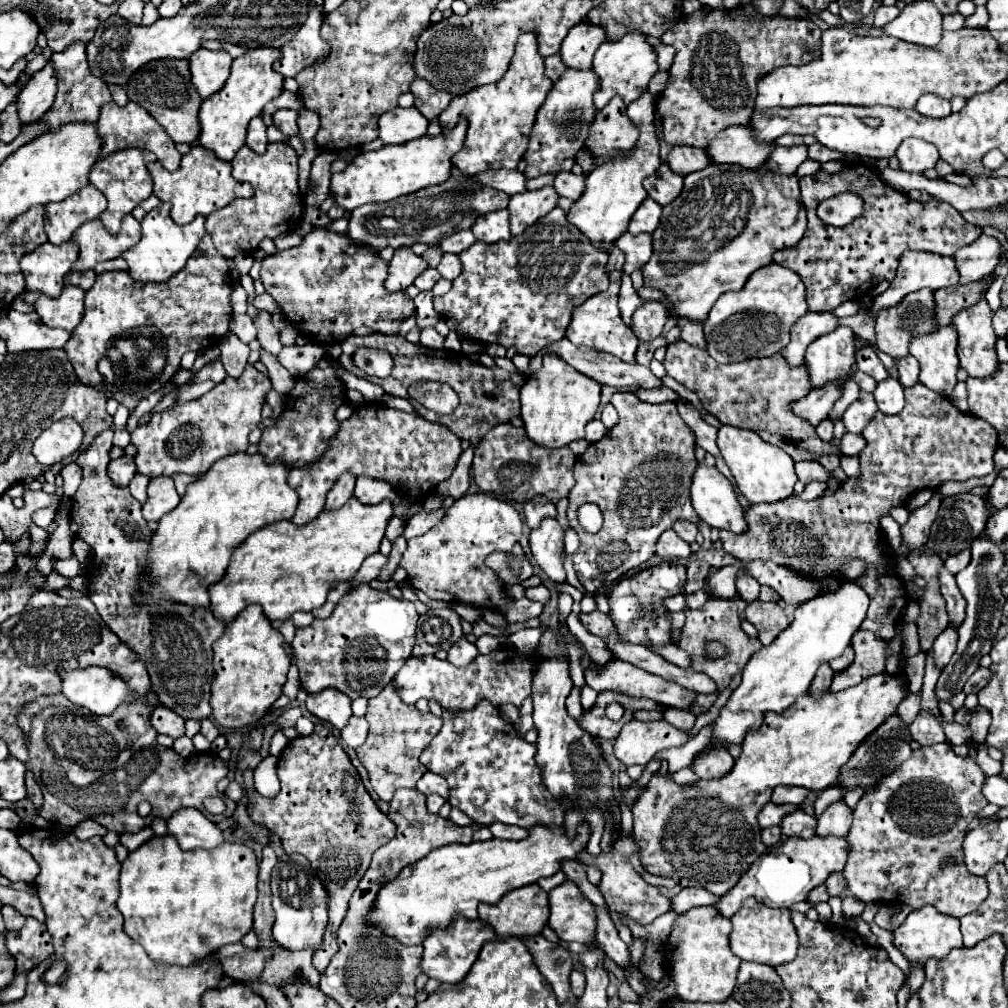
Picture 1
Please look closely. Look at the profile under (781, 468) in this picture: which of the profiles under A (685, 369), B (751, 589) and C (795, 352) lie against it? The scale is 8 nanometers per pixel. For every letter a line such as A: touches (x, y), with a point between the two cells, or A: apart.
A: touches (749, 429)
B: apart
C: apart

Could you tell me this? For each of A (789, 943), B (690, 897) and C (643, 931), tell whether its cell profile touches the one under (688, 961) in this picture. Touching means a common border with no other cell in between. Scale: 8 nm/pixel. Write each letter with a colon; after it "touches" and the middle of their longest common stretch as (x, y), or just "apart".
A: touches (729, 941)
B: touches (697, 906)
C: touches (671, 930)

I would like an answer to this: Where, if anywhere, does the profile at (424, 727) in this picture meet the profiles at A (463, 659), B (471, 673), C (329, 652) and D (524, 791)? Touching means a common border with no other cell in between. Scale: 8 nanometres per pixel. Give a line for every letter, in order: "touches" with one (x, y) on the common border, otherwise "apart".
A: apart
B: touches (400, 697)
C: touches (380, 691)
D: touches (428, 745)

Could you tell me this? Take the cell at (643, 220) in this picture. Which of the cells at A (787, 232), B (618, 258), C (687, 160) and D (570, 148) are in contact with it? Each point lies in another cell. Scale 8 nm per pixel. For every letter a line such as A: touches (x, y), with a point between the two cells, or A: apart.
A: touches (660, 219)
B: apart
C: apart
D: apart

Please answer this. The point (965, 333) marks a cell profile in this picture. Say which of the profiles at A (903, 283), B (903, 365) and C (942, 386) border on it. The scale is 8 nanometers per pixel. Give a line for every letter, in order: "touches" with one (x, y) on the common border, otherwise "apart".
A: apart
B: apart
C: touches (957, 344)

